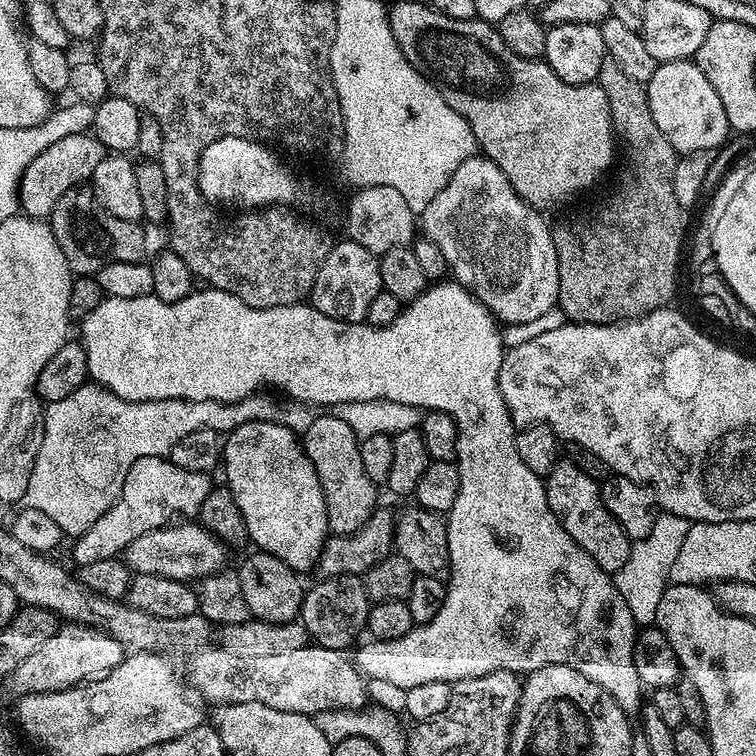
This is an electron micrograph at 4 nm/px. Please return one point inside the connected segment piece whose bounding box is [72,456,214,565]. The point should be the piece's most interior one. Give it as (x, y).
(157, 491)

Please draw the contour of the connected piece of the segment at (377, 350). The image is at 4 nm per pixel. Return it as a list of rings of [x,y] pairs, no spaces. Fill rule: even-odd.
[[[445,278],[431,286],[425,287],[424,293],[417,296],[407,306],[401,307],[398,318],[390,322],[390,326],[376,328],[370,323],[347,324],[341,320],[330,318],[322,314],[311,303],[301,302],[290,306],[278,306],[277,308],[251,308],[246,302],[239,300],[234,294],[223,292],[211,286],[200,290],[194,290],[186,298],[171,304],[162,302],[158,297],[143,296],[142,298],[114,298],[107,297],[90,314],[79,321],[79,339],[86,350],[86,362],[88,363],[88,375],[99,387],[110,390],[118,398],[130,402],[154,402],[155,400],[213,400],[219,404],[236,404],[247,396],[255,396],[261,390],[275,390],[277,393],[285,392],[287,399],[309,406],[316,404],[336,404],[343,406],[350,402],[370,402],[371,400],[389,400],[414,406],[421,410],[442,411],[454,420],[457,427],[457,452],[455,458],[456,469],[460,485],[458,486],[458,498],[454,498],[454,506],[446,514],[448,522],[448,566],[446,569],[446,587],[448,593],[442,602],[442,610],[430,618],[430,622],[415,625],[410,634],[402,634],[402,638],[393,640],[369,639],[369,644],[361,643],[355,649],[354,663],[359,672],[364,673],[369,681],[385,680],[392,688],[407,690],[414,686],[423,686],[426,682],[446,682],[455,686],[458,682],[470,678],[482,678],[482,674],[494,674],[494,670],[510,670],[517,674],[527,674],[538,670],[542,666],[561,664],[578,670],[590,682],[598,682],[618,706],[630,718],[635,717],[641,711],[642,701],[646,696],[644,683],[638,678],[638,670],[634,667],[634,646],[638,625],[631,616],[630,607],[622,598],[622,594],[616,589],[615,579],[566,534],[566,530],[560,524],[559,518],[550,510],[546,502],[546,490],[544,480],[518,455],[516,445],[517,425],[512,423],[512,416],[508,412],[506,402],[502,398],[500,389],[500,371],[504,361],[504,334],[501,321],[493,316],[492,311],[478,298],[473,296],[463,285],[456,283],[455,279]]]

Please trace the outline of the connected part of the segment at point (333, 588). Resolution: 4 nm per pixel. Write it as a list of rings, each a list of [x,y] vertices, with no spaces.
[[[334,576],[324,578],[321,584],[316,584],[313,588],[311,585],[305,591],[298,620],[307,630],[309,637],[323,648],[348,650],[348,647],[351,649],[361,639],[360,632],[362,636],[368,627],[369,607],[370,601],[361,577]]]

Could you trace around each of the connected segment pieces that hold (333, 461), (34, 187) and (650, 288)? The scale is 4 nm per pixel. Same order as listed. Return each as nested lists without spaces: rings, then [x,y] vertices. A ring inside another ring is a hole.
[[[338,414],[313,415],[310,426],[302,433],[302,443],[304,453],[311,458],[324,491],[329,533],[333,536],[354,534],[354,530],[366,526],[366,522],[378,507],[378,485],[370,478],[370,474],[366,474],[366,469],[362,466],[360,440],[354,430],[350,430],[350,422]]]
[[[88,132],[82,134],[70,134],[54,142],[26,166],[26,174],[20,179],[20,195],[18,208],[25,216],[32,216],[35,220],[51,217],[54,206],[66,190],[81,187],[85,182],[91,181],[94,169],[98,162],[102,162],[106,150],[99,144],[95,136]]]
[[[605,62],[602,66],[598,83],[602,90],[606,90],[606,102],[610,102],[612,131],[618,137],[619,143],[623,145],[622,152],[628,155],[632,176],[625,178],[624,188],[613,190],[612,197],[597,210],[596,216],[588,216],[585,220],[568,220],[565,224],[555,225],[552,228],[552,241],[558,254],[558,274],[560,275],[556,302],[573,324],[619,324],[625,320],[637,320],[638,317],[650,314],[659,308],[669,307],[673,303],[672,299],[676,296],[676,271],[680,268],[680,247],[684,244],[684,216],[686,216],[686,212],[685,209],[678,206],[678,198],[674,194],[674,166],[678,154],[674,150],[674,146],[670,146],[670,142],[666,142],[666,134],[662,134],[662,130],[658,130],[658,122],[654,122],[654,114],[650,114],[647,87],[634,82],[634,78],[629,78],[623,70],[618,70],[618,66],[611,62]]]

